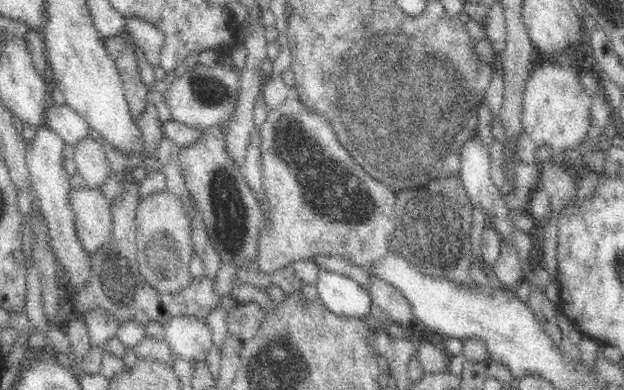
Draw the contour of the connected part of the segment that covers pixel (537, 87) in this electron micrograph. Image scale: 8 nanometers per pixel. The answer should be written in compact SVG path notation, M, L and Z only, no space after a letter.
M548 60L533 68L522 98L522 127L537 146L548 144L558 154L580 145L589 133L590 92L583 89L580 72L563 61Z

